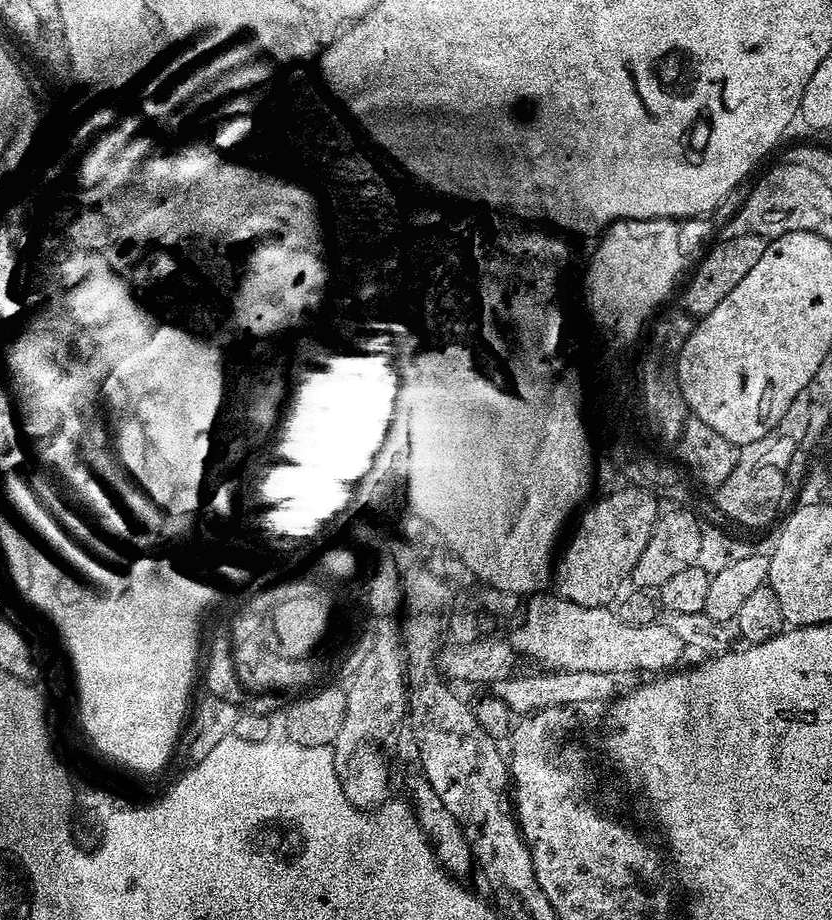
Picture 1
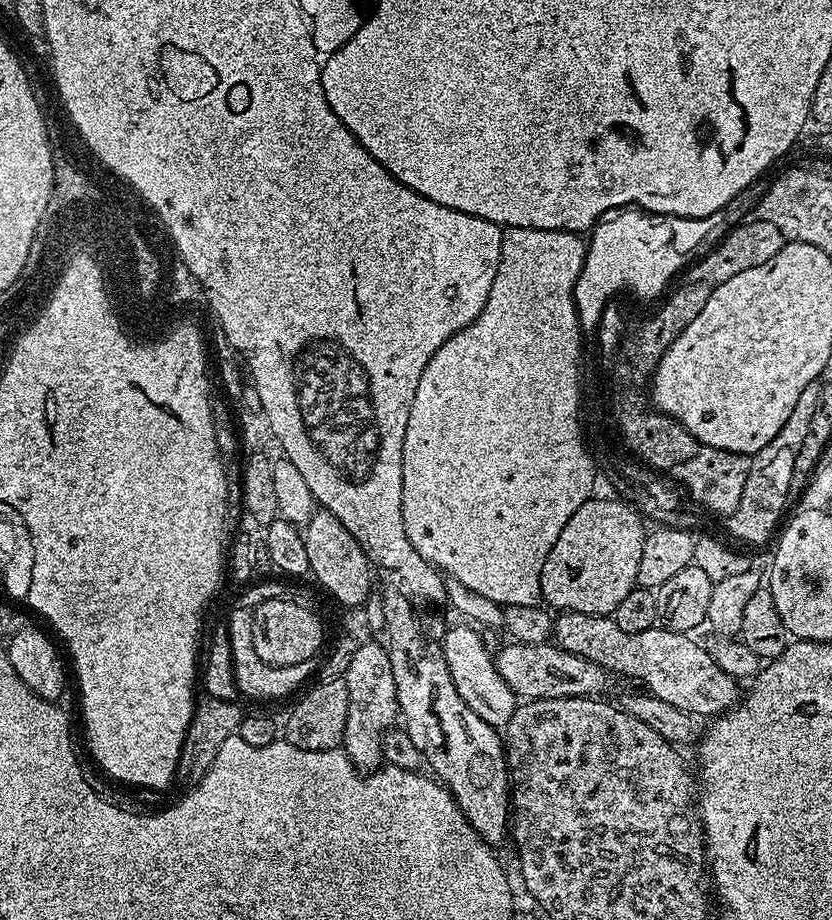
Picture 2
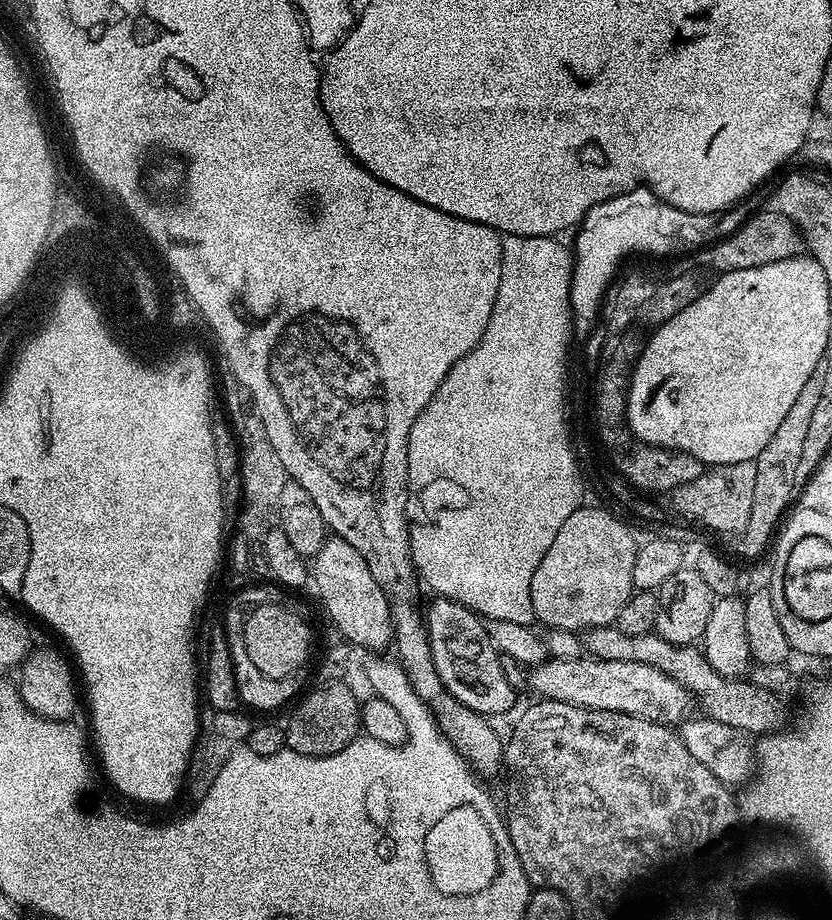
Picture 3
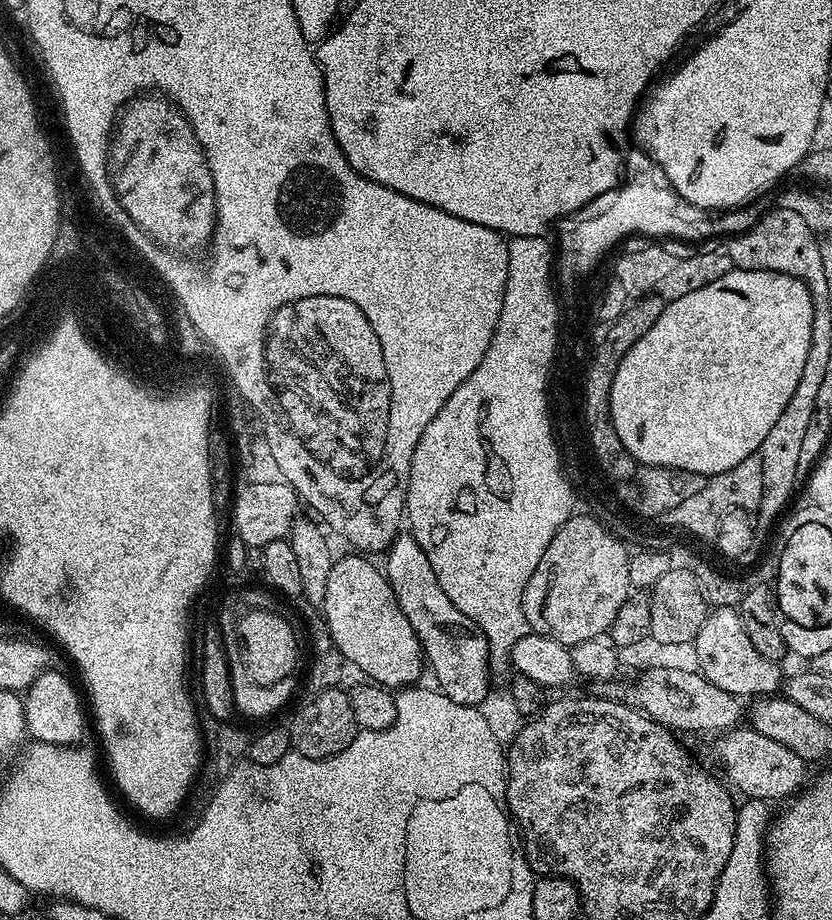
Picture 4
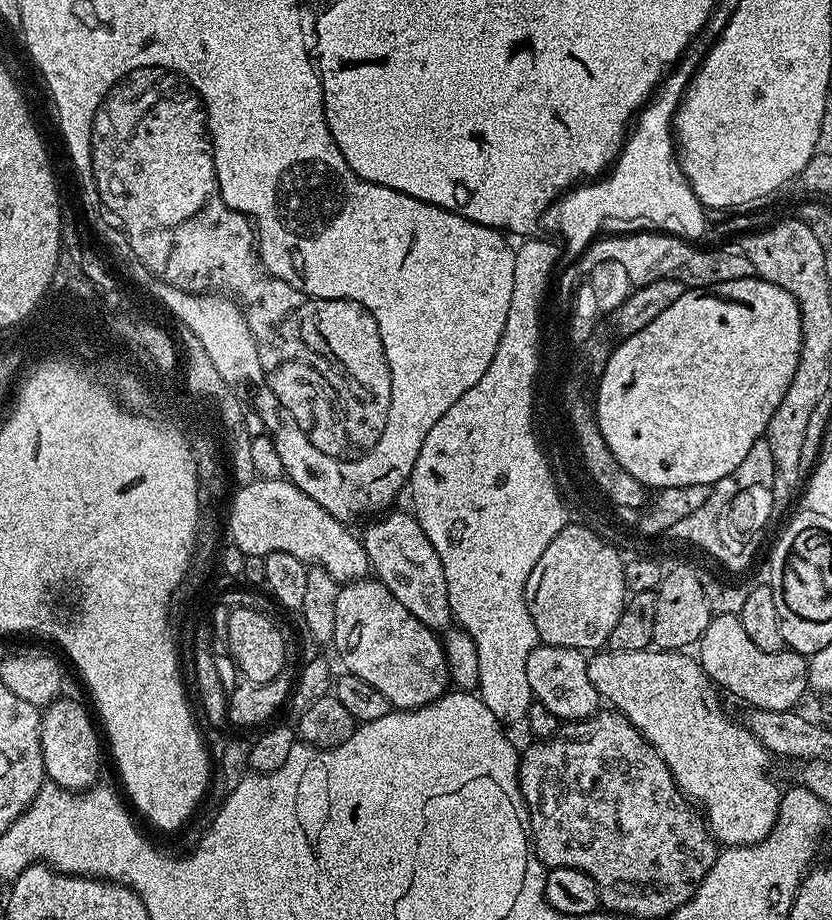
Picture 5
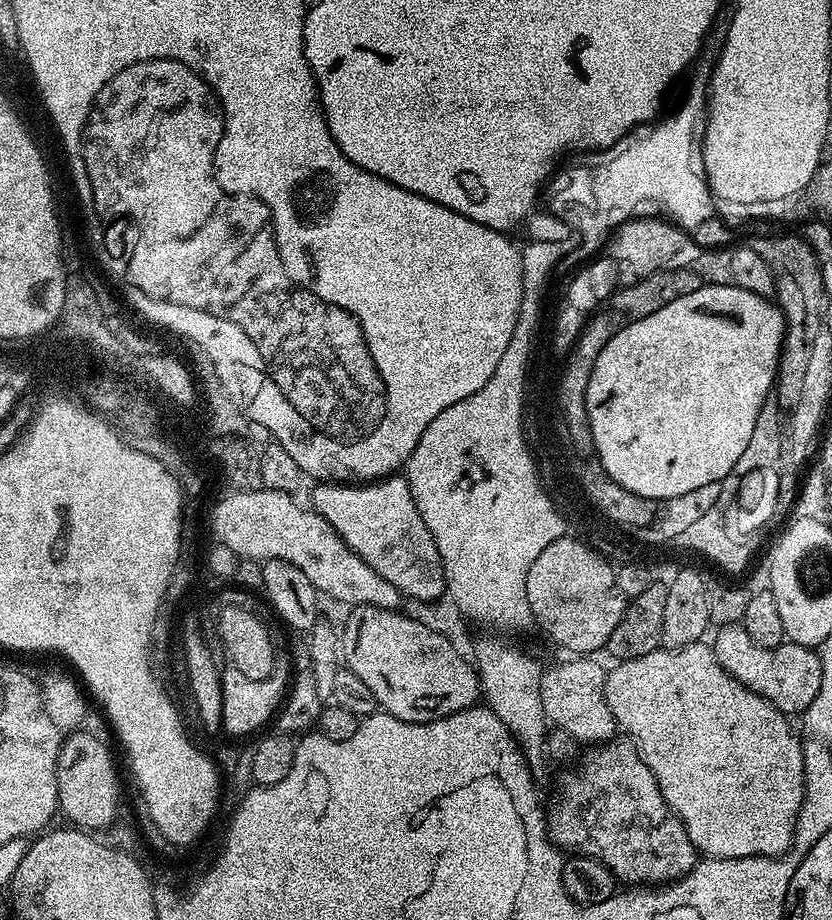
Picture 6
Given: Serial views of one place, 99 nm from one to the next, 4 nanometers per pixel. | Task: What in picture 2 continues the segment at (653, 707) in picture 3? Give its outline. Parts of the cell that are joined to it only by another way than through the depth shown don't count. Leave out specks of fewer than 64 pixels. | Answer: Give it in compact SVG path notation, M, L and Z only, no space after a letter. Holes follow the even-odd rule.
M555 643L508 645L496 652L495 663L498 674L509 684L510 690L517 697L529 700L549 700L550 698L574 698L575 696L599 697L600 692L610 680L609 673L602 666L590 662L586 658L578 658L578 654L570 654L557 648Z

